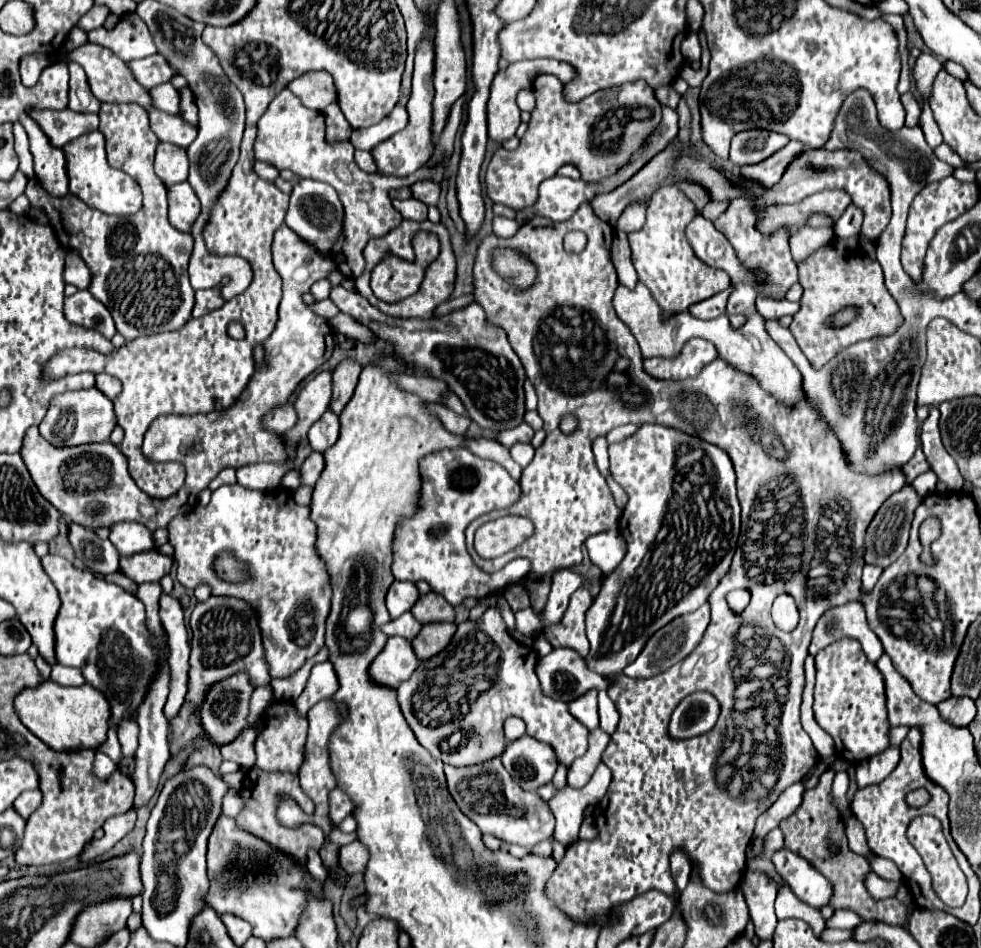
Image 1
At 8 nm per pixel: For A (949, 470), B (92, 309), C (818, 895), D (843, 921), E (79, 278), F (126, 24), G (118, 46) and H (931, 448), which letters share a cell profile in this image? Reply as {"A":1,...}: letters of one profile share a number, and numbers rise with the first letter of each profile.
{"A":1,"B":2,"C":3,"D":4,"E":5,"F":6,"G":6,"H":1}

